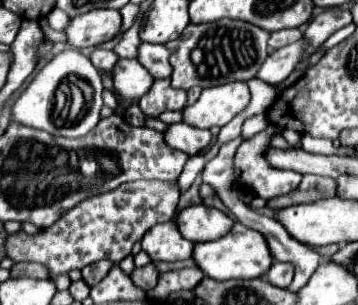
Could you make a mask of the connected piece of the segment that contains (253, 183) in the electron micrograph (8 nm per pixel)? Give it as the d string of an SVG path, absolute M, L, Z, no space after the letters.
M269 125L263 133L243 141L235 153L235 179L239 185L249 187L261 199L273 199L293 191L301 183L301 175L293 171L273 169L263 159L263 147L269 147L269 137L277 127Z

